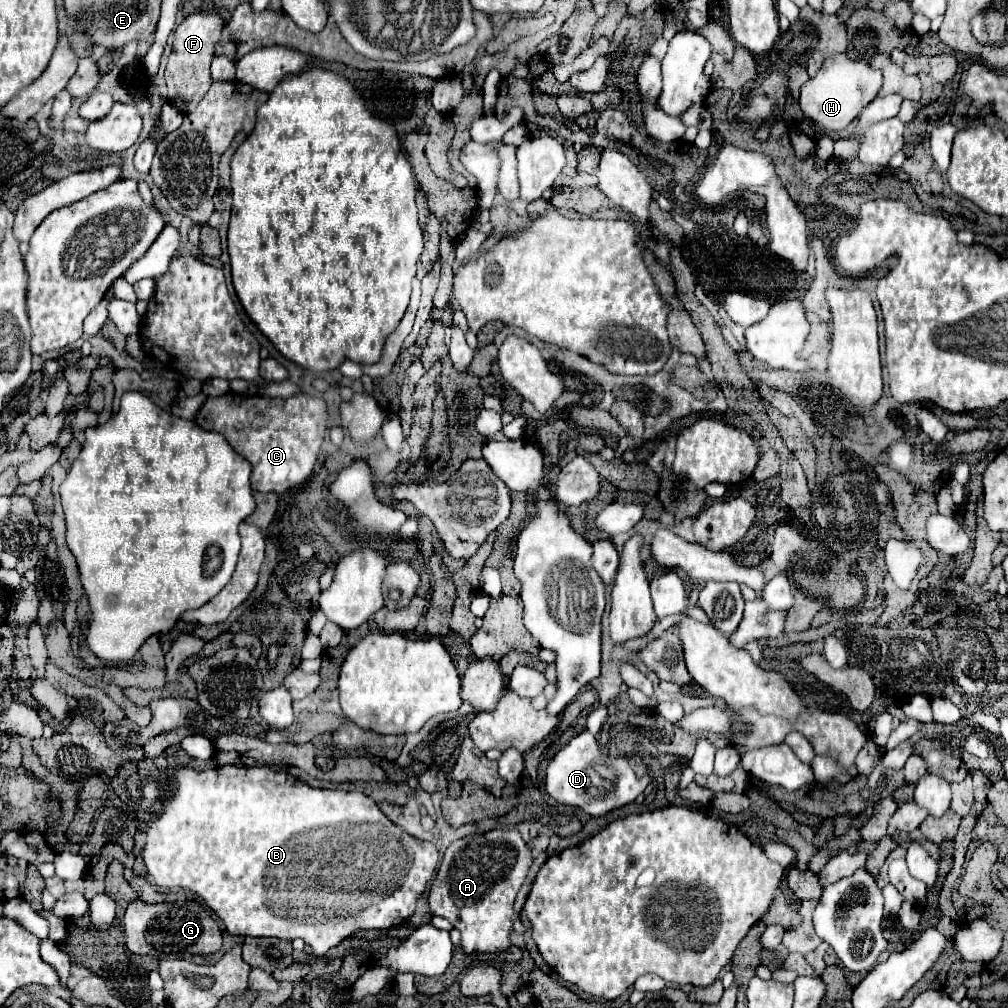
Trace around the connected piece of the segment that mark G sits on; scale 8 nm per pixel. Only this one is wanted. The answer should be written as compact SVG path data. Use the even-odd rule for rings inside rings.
M133 900L123 918L125 946L133 954L149 954L155 958L187 958L187 954L213 954L221 948L221 928L207 910L207 906L197 900L173 900L161 904L147 904L143 900Z

